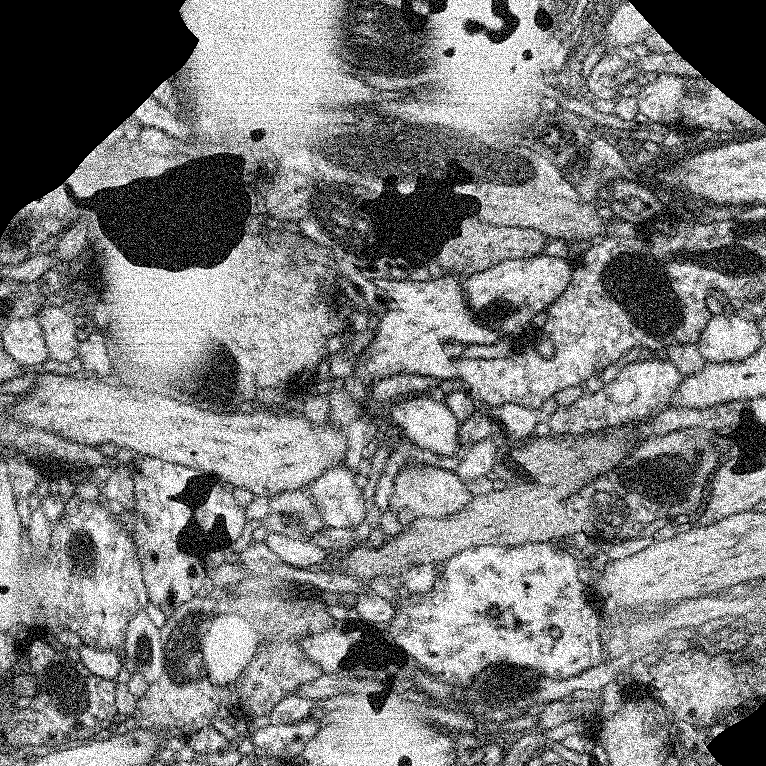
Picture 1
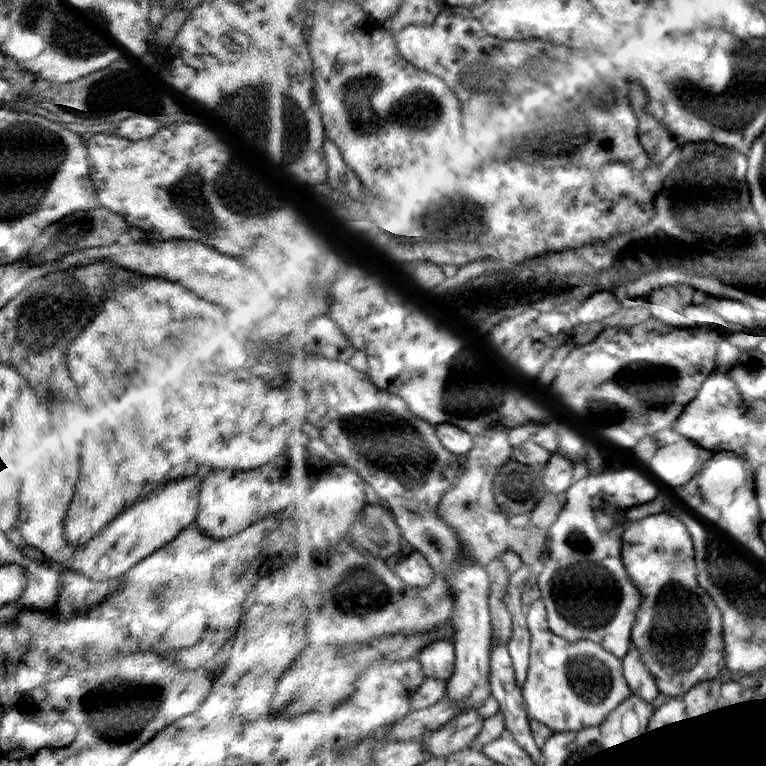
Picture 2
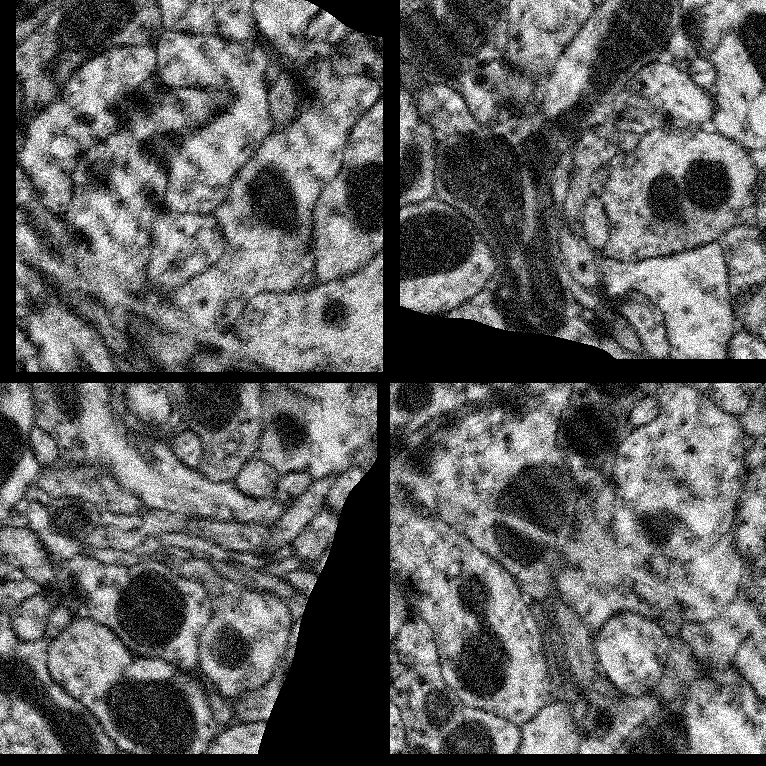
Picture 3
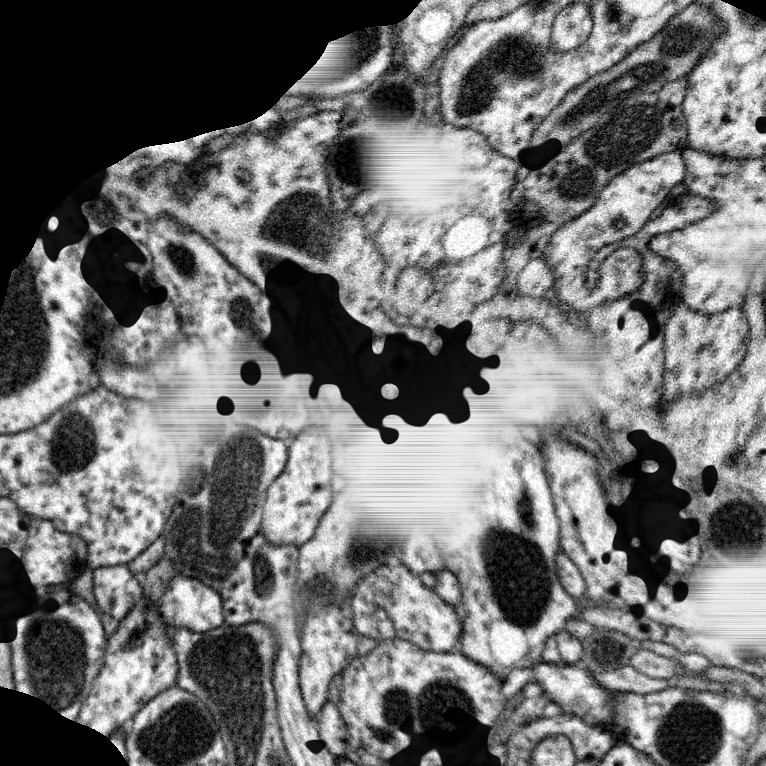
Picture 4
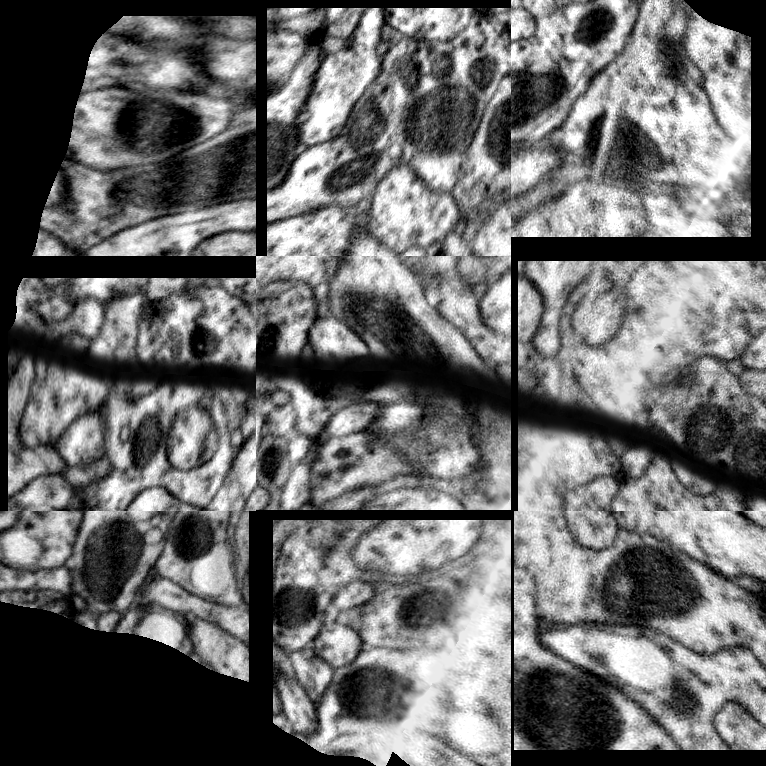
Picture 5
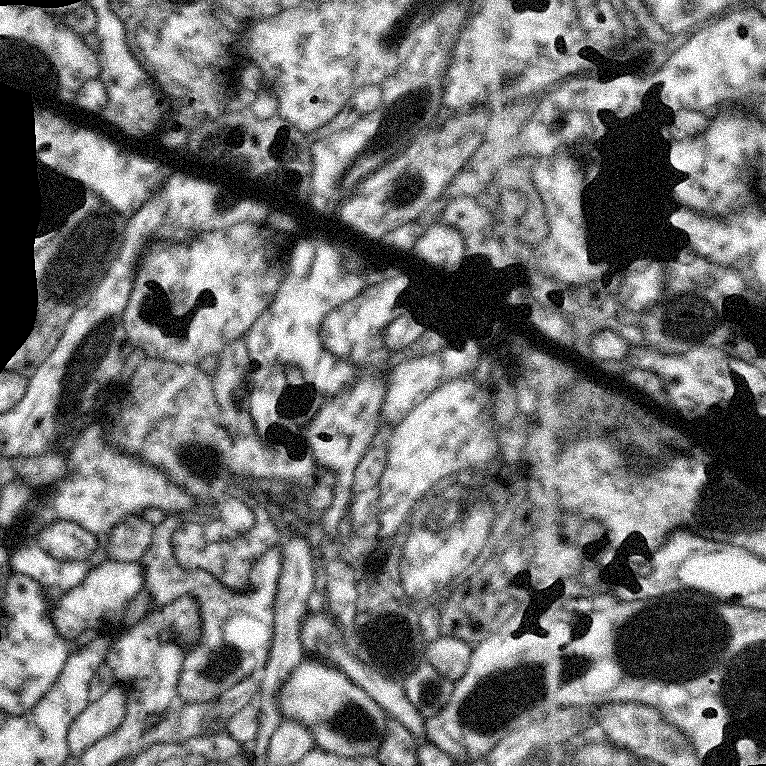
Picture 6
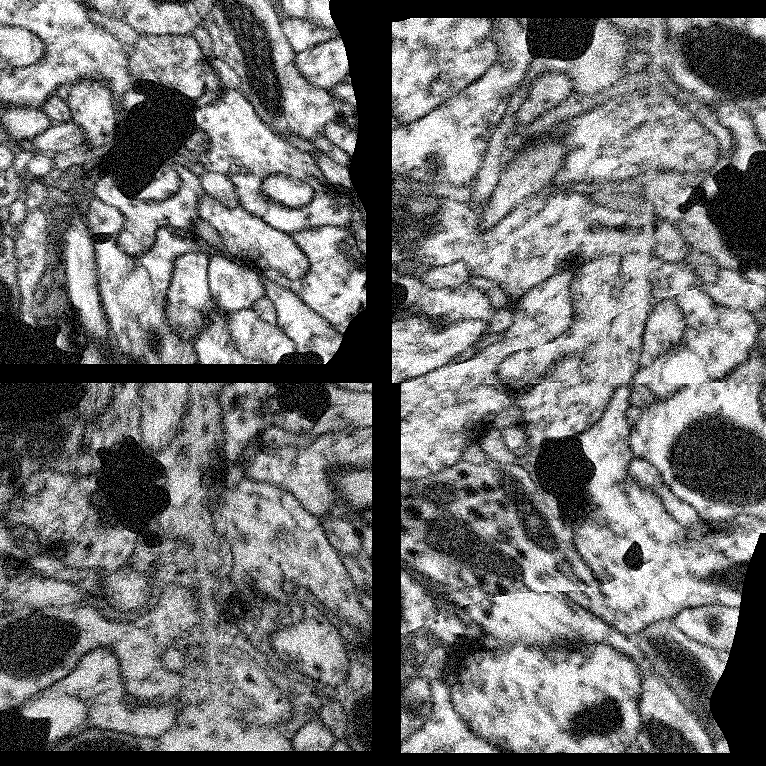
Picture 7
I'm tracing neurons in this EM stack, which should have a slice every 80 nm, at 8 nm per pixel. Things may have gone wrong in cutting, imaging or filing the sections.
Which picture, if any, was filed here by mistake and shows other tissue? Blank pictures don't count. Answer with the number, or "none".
1

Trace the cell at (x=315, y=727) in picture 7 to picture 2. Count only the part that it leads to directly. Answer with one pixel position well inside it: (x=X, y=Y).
(x=437, y=661)

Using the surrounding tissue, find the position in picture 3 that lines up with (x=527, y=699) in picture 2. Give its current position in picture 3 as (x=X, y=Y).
(x=276, y=583)

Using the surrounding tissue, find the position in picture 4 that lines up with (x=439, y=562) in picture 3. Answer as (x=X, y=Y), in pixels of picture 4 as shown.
(x=208, y=290)

